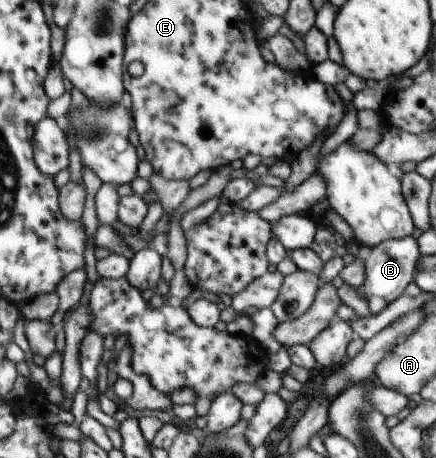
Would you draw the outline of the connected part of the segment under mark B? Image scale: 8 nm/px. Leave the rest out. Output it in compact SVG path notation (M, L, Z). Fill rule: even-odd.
M412 236L396 240L386 240L378 246L374 246L363 255L365 260L365 281L360 290L364 292L370 316L376 316L388 304L405 294L405 288L414 280L416 264L420 260L418 241Z

